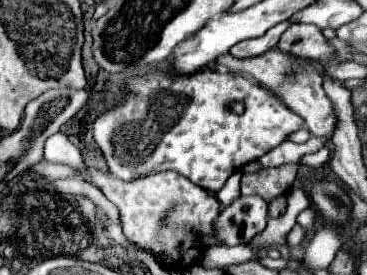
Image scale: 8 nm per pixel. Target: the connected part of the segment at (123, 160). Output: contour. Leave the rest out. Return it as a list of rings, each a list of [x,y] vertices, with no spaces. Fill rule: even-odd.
[[[203,68],[191,76],[171,76],[171,72],[149,70],[143,76],[125,80],[123,94],[119,100],[101,112],[93,122],[93,138],[101,148],[109,172],[121,180],[137,180],[155,172],[173,170],[193,180],[209,192],[223,188],[227,178],[251,160],[257,160],[277,144],[285,142],[287,136],[303,126],[301,116],[291,112],[275,94],[263,90],[255,80],[245,78],[227,70]],[[243,102],[245,112],[235,114],[229,104]]]

